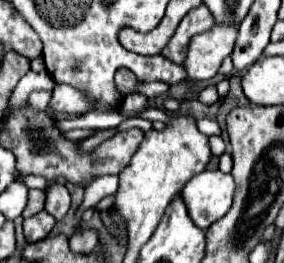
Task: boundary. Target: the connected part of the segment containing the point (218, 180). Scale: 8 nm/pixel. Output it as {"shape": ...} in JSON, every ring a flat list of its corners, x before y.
{"shape":[[202,171,182,189,182,199,190,219,202,231,222,219,232,205,234,179,222,171]]}

